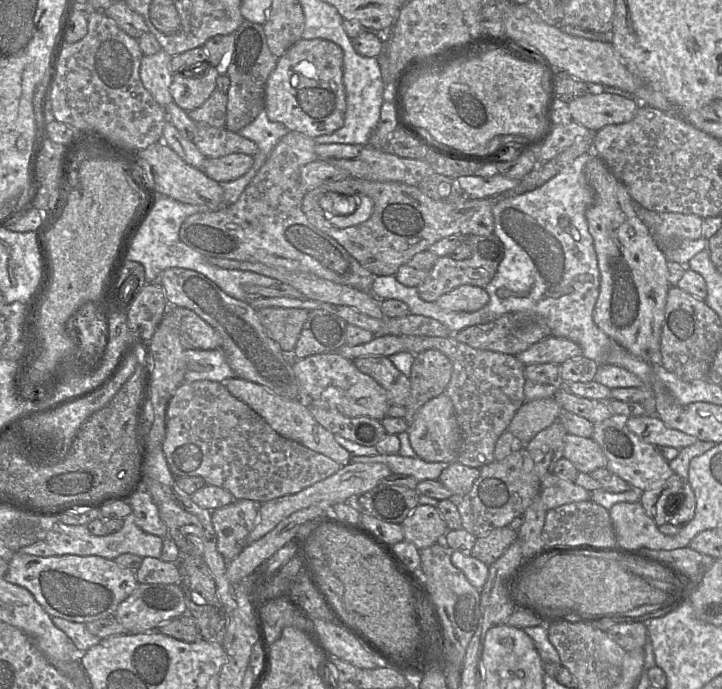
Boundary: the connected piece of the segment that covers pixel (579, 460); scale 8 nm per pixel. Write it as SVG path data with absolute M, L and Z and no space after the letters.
M567 433L564 438L563 456L572 462L579 472L590 474L596 469L606 468L607 458L592 438Z

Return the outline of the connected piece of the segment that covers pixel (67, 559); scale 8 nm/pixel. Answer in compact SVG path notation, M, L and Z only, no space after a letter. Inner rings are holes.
M15 555L8 562L5 580L27 589L51 616L76 623L89 623L114 615L119 604L137 588L135 571L118 565L114 560L101 556L61 555L38 557L34 555Z

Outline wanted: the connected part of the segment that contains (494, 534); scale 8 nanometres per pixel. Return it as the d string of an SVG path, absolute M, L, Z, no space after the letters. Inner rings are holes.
M509 526L496 528L486 535L476 538L471 556L490 566L517 539L517 532Z

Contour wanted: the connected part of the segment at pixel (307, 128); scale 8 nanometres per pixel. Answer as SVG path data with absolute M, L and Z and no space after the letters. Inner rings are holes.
M301 38L277 59L265 85L265 110L272 122L284 124L289 131L299 132L310 138L332 134L345 121L346 93L343 84L343 50L336 43L321 39Z

